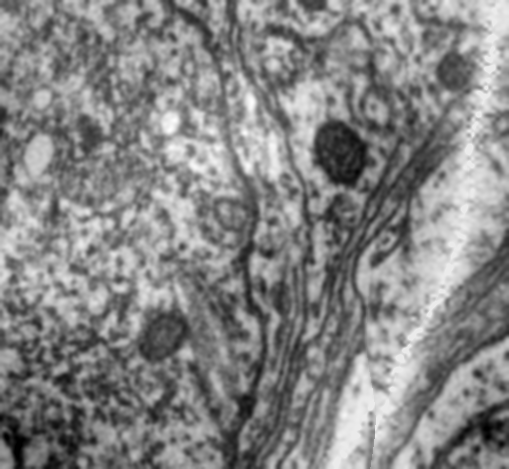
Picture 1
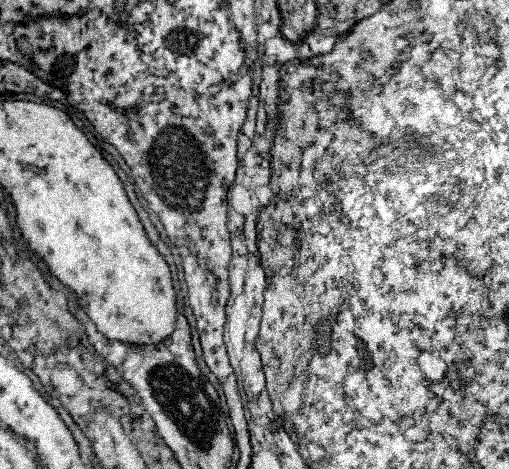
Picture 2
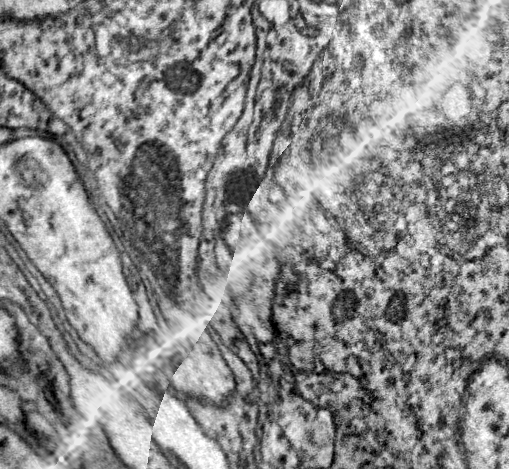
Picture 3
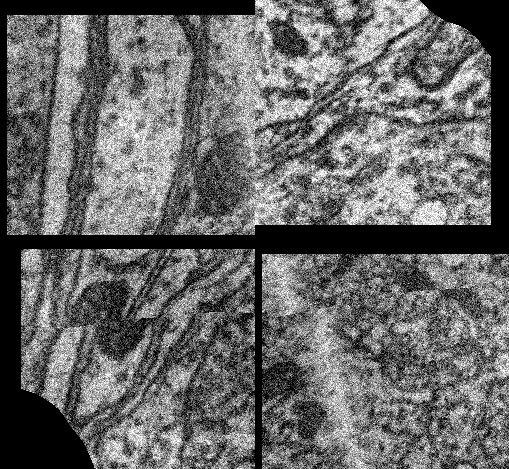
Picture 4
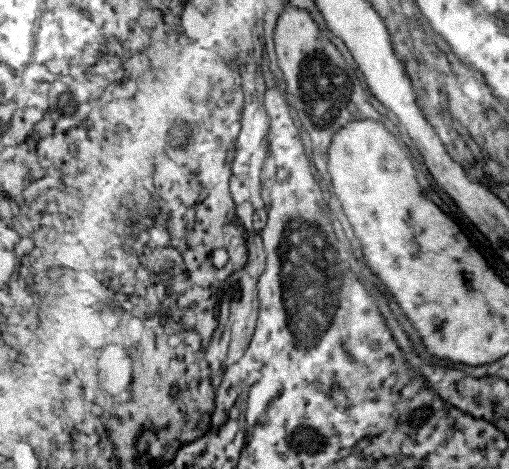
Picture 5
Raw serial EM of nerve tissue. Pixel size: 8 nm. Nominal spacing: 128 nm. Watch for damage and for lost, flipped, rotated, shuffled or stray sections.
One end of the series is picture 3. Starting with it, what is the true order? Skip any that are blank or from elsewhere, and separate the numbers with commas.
3, 5, 4, 2, 1

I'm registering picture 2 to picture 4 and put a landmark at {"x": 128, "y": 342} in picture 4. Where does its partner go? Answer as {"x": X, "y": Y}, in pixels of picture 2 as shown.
{"x": 199, "y": 406}

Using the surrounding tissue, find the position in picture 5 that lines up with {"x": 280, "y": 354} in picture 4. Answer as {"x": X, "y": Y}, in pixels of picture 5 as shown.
{"x": 188, "y": 151}

